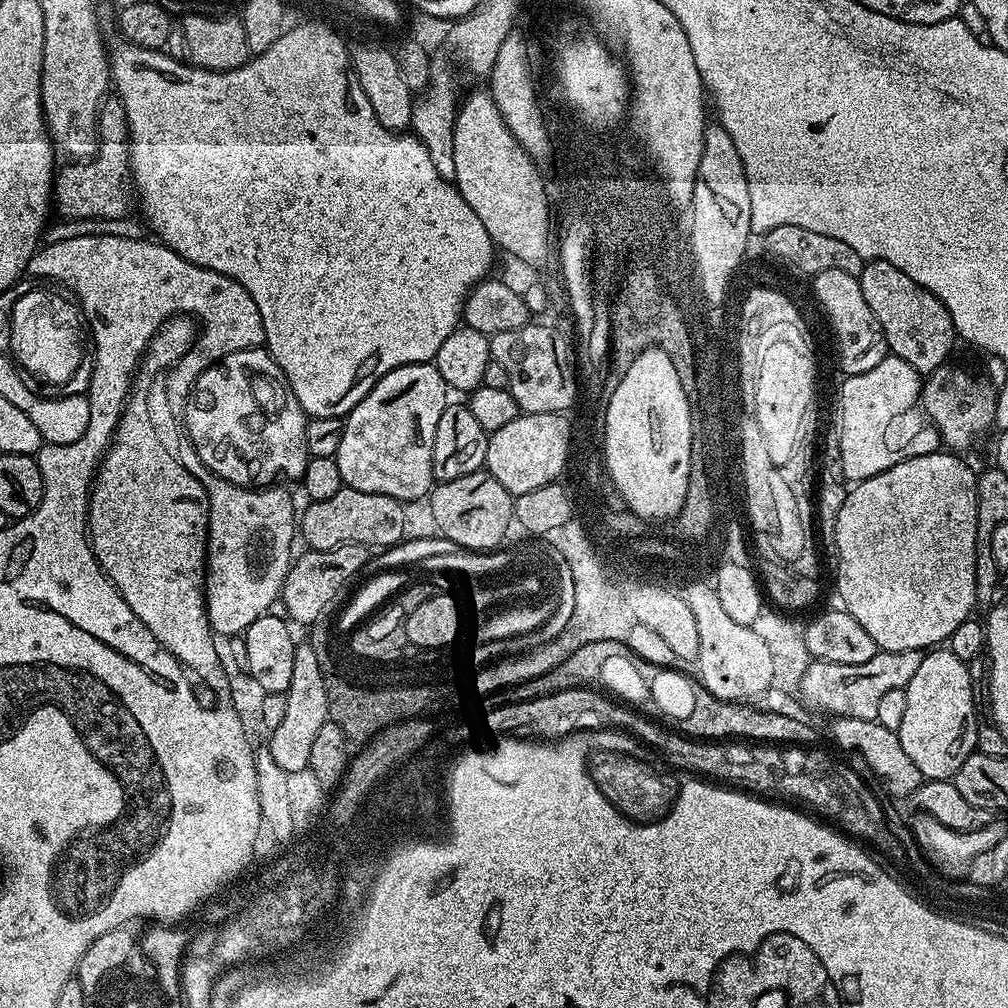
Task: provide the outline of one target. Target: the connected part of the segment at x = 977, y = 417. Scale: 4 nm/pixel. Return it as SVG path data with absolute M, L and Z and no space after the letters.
M945 364L929 373L921 385L921 407L932 420L941 441L953 451L972 447L996 421L997 387L958 366Z

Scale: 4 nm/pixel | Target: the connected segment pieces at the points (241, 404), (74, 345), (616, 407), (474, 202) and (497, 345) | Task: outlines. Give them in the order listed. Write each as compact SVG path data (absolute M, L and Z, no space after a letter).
M263 347L248 348L241 352L234 352L215 364L208 366L206 371L201 372L196 377L195 384L191 387L191 393L184 405L183 413L183 431L186 433L187 439L192 439L190 444L191 451L198 454L198 458L202 458L202 462L214 474L218 474L224 480L229 480L232 484L241 484L243 488L255 488L257 486L268 486L276 480L279 476L285 476L288 480L299 481L303 477L306 466L310 459L308 451L306 450L306 426L308 425L309 417L305 416L302 406L298 402L298 398L294 394L292 387L288 385L287 378L282 374L282 370L276 364L276 359L271 356Z
M35 288L16 300L10 314L9 353L24 370L52 384L68 381L82 362L78 332L82 318L79 307L68 300L54 292Z
M651 348L645 350L644 353L638 353L632 356L632 372L628 376L628 381L625 384L620 384L620 393L617 400L612 400L610 413L610 459L612 464L612 477L616 484L623 489L624 495L628 497L628 504L631 508L635 508L636 512L643 513L643 517L648 522L654 520L668 520L676 518L680 513L680 508L684 505L686 498L687 482L690 477L690 436L689 436L689 422L685 418L686 409L684 405L684 392L680 392L680 384L676 384L676 375L680 372L676 364L668 365L668 360L660 357L660 352L654 352Z
M487 91L472 92L459 101L454 122L456 189L478 214L493 245L524 264L544 264L554 248L554 236L545 223L547 212L532 157L514 138L504 116Z
M529 322L518 330L502 330L490 338L492 359L502 362L508 379L508 393L518 402L521 413L567 413L576 400L576 376L568 357L568 344L552 328Z

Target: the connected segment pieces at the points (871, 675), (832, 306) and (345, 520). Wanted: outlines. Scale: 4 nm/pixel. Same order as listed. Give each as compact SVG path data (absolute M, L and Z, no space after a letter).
M877 650L874 658L869 658L867 662L857 662L854 666L846 666L842 662L813 659L802 674L798 692L800 696L804 695L806 703L829 712L829 717L845 716L874 720L882 698L890 690L907 686L910 678L914 678L914 670L918 670L923 657L923 651L881 652Z
M822 270L817 276L811 277L810 284L821 310L832 323L836 344L840 347L841 373L844 376L853 376L866 374L866 370L874 370L874 366L878 366L878 362L889 355L888 343L882 334L882 326L878 326L878 318L874 318L874 310L870 310L862 294L859 279L846 274L846 270Z
M344 487L338 490L338 494L333 494L331 498L325 498L323 502L311 501L307 505L309 508L299 513L298 532L309 549L313 552L318 550L330 550L343 544L364 544L370 550L383 550L389 548L391 544L399 544L405 539L404 532L404 508L405 505L399 500L390 498L386 494L366 494L362 490L354 490Z

